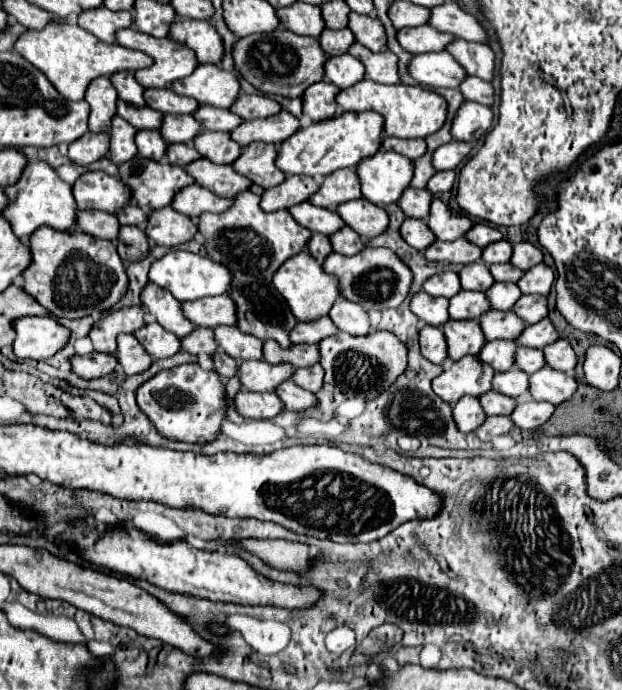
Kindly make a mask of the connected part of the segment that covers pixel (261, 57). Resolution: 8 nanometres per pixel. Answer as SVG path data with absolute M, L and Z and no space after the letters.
M277 28L269 34L253 34L237 38L231 54L237 72L243 76L243 62L245 62L245 80L263 94L299 98L309 84L323 80L325 52L321 50L319 42L307 36L297 36L285 28Z

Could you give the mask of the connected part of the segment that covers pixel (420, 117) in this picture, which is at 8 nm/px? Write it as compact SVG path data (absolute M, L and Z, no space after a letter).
M367 78L353 84L353 88L341 90L335 96L335 100L343 112L365 112L365 110L379 112L385 118L385 134L395 138L425 138L437 132L447 116L447 102L433 90L405 84L385 86Z

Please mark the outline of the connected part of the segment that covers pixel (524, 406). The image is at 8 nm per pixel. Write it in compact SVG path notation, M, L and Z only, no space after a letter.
M537 400L519 402L517 408L511 412L511 420L521 430L535 430L543 422L549 420L553 410L555 410L553 404L545 404L545 402L537 402Z

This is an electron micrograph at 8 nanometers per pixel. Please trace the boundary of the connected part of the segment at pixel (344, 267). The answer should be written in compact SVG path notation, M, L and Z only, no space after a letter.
M365 246L359 254L355 254L351 258L331 252L321 266L323 266L323 272L335 274L339 278L341 296L351 302L361 304L365 310L397 308L403 302L403 298L407 296L411 280L413 280L413 274L409 272L409 268L399 260L399 256L395 252L389 252L389 248Z

